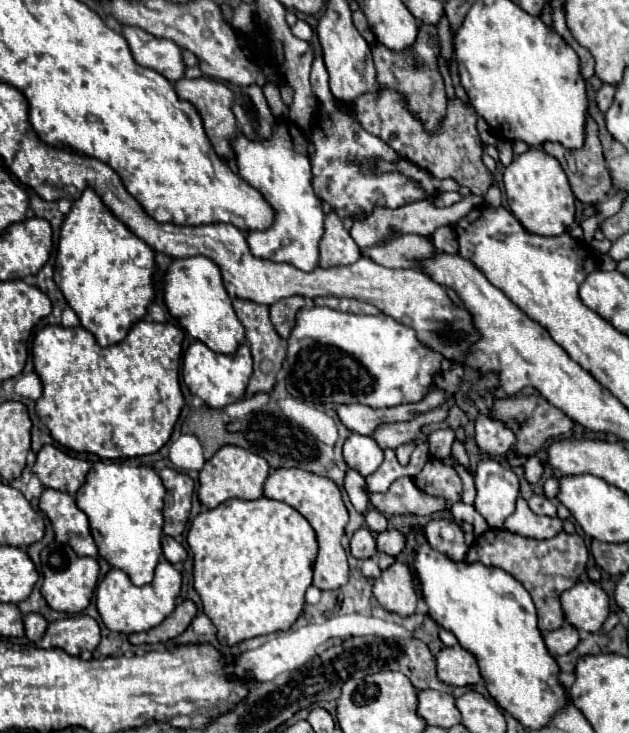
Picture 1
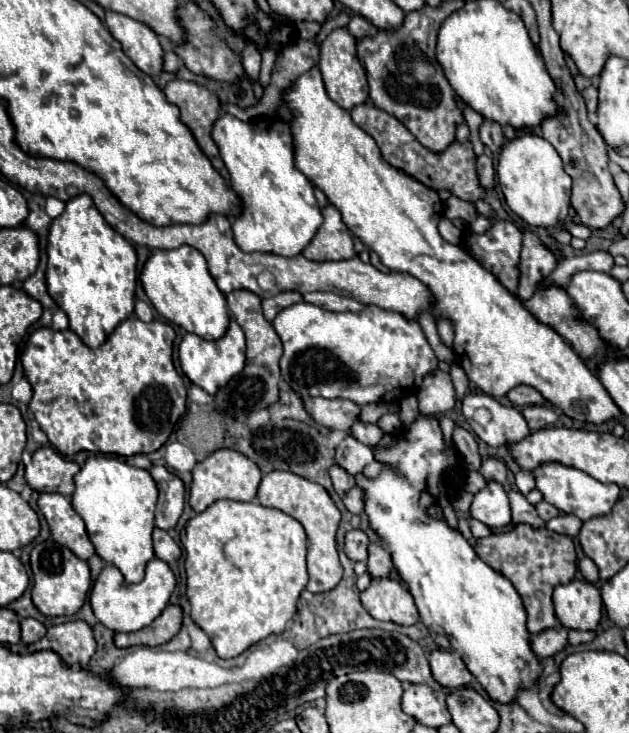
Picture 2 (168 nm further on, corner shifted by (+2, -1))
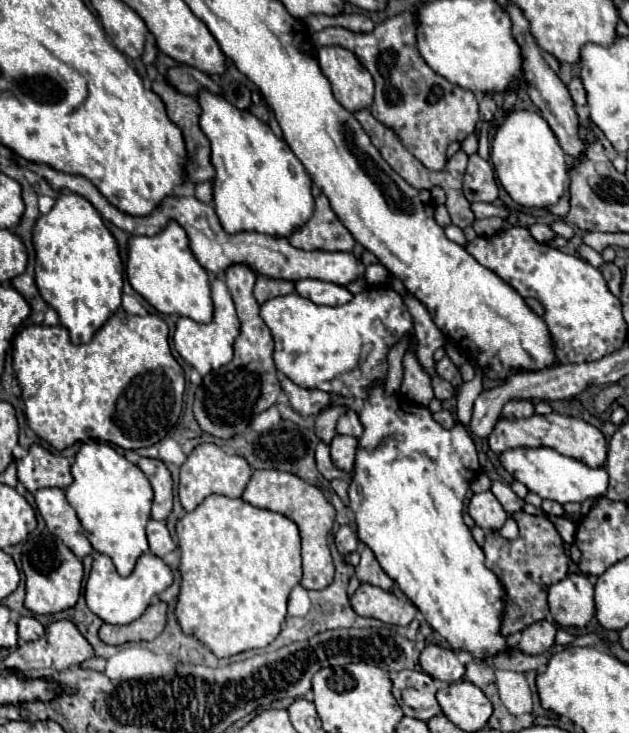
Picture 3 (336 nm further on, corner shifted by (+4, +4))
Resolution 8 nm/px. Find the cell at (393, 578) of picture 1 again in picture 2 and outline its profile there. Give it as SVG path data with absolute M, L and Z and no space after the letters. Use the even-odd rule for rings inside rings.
M380 578L372 580L360 596L364 610L384 622L396 622L400 626L412 626L418 622L418 610L412 594L398 580Z

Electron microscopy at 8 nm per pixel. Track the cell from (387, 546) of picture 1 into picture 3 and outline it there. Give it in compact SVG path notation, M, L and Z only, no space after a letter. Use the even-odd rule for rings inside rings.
M364 547L360 553L360 565L356 567L356 577L362 583L370 583L370 585L378 585L382 589L392 589L394 581L384 573L384 569L380 567L378 559L374 557L370 547Z

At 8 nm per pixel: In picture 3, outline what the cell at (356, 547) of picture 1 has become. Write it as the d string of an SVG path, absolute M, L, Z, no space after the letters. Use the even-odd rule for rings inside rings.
M342 525L336 533L336 549L340 555L350 555L354 553L358 547L358 535L354 531L354 527L350 525Z

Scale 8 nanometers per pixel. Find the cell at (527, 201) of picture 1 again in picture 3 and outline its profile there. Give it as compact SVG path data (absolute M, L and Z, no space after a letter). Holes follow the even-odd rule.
M512 111L506 121L498 129L490 161L496 169L498 181L506 189L506 193L514 199L514 203L522 207L546 209L560 201L568 185L568 167L564 159L564 151L558 145L548 123L534 111Z

